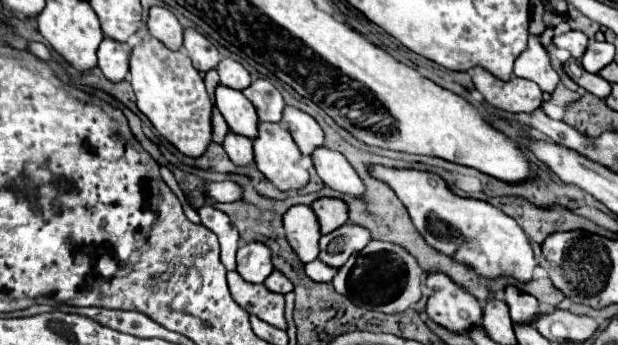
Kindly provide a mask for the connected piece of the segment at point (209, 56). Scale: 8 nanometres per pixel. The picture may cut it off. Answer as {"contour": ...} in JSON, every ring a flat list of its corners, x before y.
{"contour":[[196,29,184,31,184,49,194,63,194,69,200,73,216,69,216,65,222,59,218,49,204,35,200,35]]}

